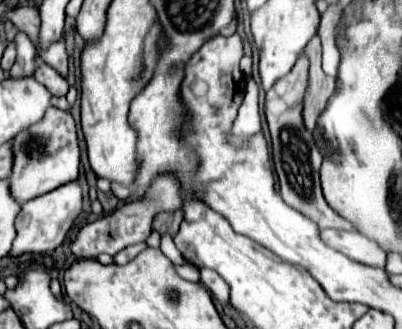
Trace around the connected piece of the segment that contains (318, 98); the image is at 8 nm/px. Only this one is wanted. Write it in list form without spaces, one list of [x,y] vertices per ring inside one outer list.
[[[314,36],[310,44],[306,44],[304,54],[310,58],[310,88],[306,88],[302,118],[304,118],[306,128],[314,130],[320,112],[326,108],[328,98],[334,94],[334,88],[330,88],[330,82],[322,78],[326,74],[322,72],[322,66],[320,66],[320,38],[318,36]]]

